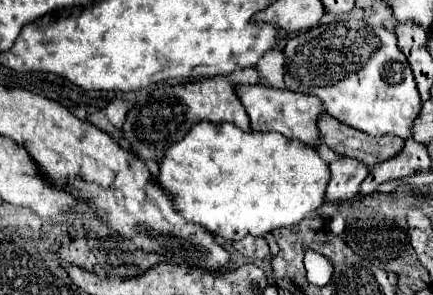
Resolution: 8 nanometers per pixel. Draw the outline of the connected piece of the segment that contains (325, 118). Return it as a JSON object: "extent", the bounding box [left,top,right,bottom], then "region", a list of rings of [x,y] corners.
{"extent":[318,113,404,167],"region":[[[322,113],[318,121],[320,121],[318,123],[320,141],[324,145],[328,145],[338,155],[360,159],[368,167],[374,167],[376,163],[398,155],[400,149],[404,147],[404,141],[396,135],[372,137],[354,127],[340,123],[338,119],[334,119],[328,113]]]}

